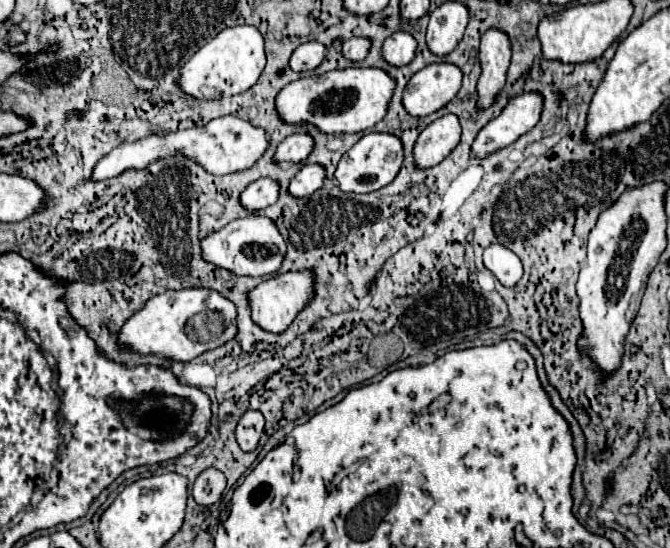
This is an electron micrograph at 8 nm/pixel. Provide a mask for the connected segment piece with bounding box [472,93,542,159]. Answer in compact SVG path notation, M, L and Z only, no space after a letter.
M524 93L510 99L504 111L496 119L488 121L488 125L474 139L474 157L488 157L514 143L520 135L528 133L538 123L540 111L542 97L536 93Z

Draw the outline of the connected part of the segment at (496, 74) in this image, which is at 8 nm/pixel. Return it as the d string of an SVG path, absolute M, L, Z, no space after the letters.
M488 29L480 41L482 75L476 85L478 109L490 107L504 89L506 71L510 65L510 41L506 33Z

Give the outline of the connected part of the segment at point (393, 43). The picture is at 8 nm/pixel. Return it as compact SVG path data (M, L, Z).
M396 31L394 35L390 35L384 45L382 45L382 57L386 63L394 65L394 67L404 67L414 59L416 53L416 41L412 35Z

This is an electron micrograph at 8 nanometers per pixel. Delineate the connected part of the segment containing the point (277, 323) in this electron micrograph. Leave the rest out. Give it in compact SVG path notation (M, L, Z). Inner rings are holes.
M290 271L290 273L280 273L274 275L270 279L264 279L262 283L258 283L258 287L254 287L254 291L250 291L250 311L252 311L252 319L254 323L270 333L282 333L286 331L286 327L294 321L294 317L310 303L314 291L314 277L310 271Z

